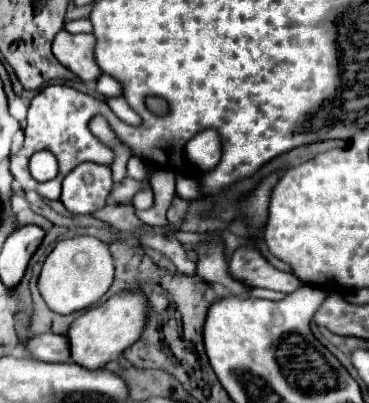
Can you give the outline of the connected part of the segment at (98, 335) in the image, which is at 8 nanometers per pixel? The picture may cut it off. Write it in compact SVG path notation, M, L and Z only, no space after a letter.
M128 291L114 295L100 307L92 307L86 313L82 313L70 327L68 327L68 343L70 343L70 359L84 367L84 369L100 369L104 367L114 355L120 355L124 349L128 349L136 337L142 335L144 323L146 323L146 299L144 295L128 295Z

